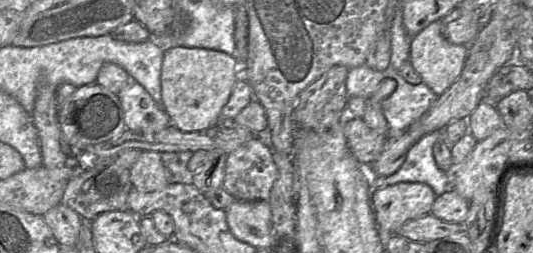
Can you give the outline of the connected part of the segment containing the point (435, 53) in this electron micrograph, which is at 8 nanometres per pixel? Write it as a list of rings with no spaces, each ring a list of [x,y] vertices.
[[[441,21],[430,23],[411,38],[409,60],[414,70],[437,96],[442,95],[460,76],[467,56],[467,46],[449,42],[442,33]]]

